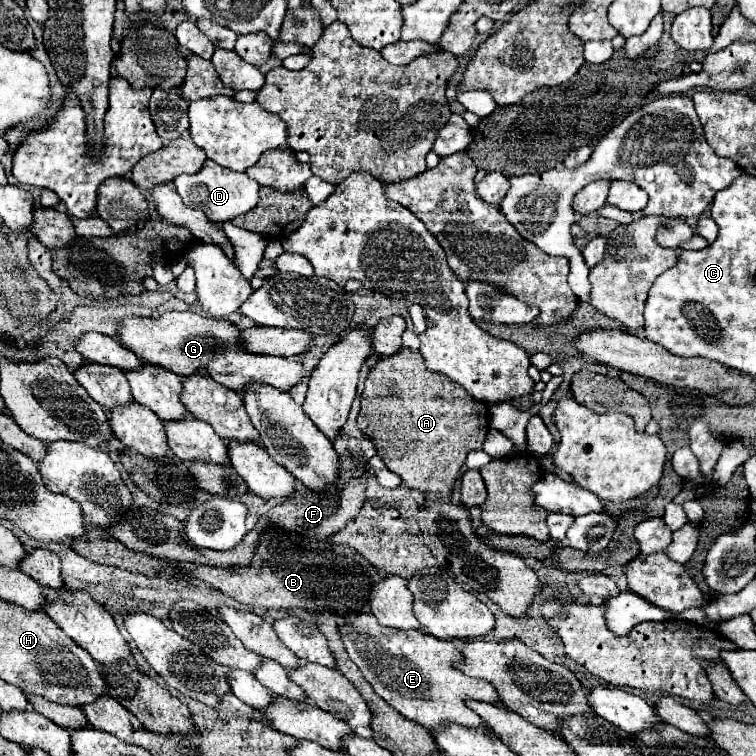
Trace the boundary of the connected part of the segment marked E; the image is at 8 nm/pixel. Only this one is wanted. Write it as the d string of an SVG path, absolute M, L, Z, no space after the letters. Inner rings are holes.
M348 614L344 616L344 626L338 626L338 630L348 658L360 668L374 692L392 704L404 718L410 718L428 730L440 730L444 722L488 730L464 704L464 698L470 696L474 700L496 704L498 694L488 680L470 678L454 668L454 662L460 662L462 656L452 642L438 640L424 630L380 626L372 614Z

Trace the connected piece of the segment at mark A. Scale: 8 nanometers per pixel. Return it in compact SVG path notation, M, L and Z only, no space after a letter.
M402 348L392 356L380 358L370 368L360 400L362 404L358 414L358 428L372 440L384 464L392 472L396 472L408 488L416 488L422 494L452 492L456 476L460 474L460 468L466 462L466 454L472 452L474 448L482 448L484 436L490 430L488 406L476 402L476 398L472 398L460 384L452 382L444 374L430 372L424 364L422 354L412 352L408 348Z

